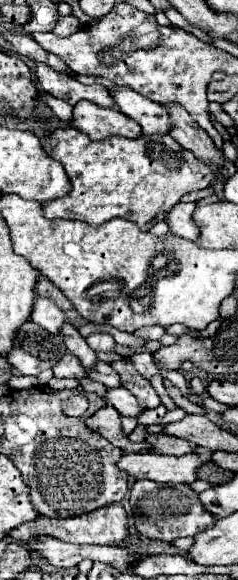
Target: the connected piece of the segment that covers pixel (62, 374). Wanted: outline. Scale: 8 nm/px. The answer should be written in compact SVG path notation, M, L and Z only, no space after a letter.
M67 352L67 354L55 364L53 374L55 374L57 378L77 378L77 380L81 380L81 378L87 376L87 370L81 366L81 362L79 362L71 352Z

